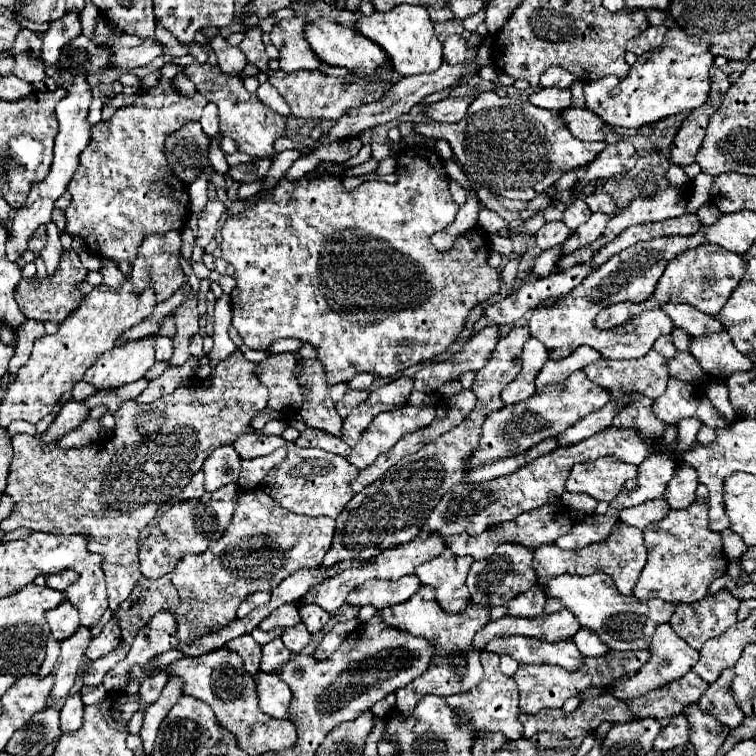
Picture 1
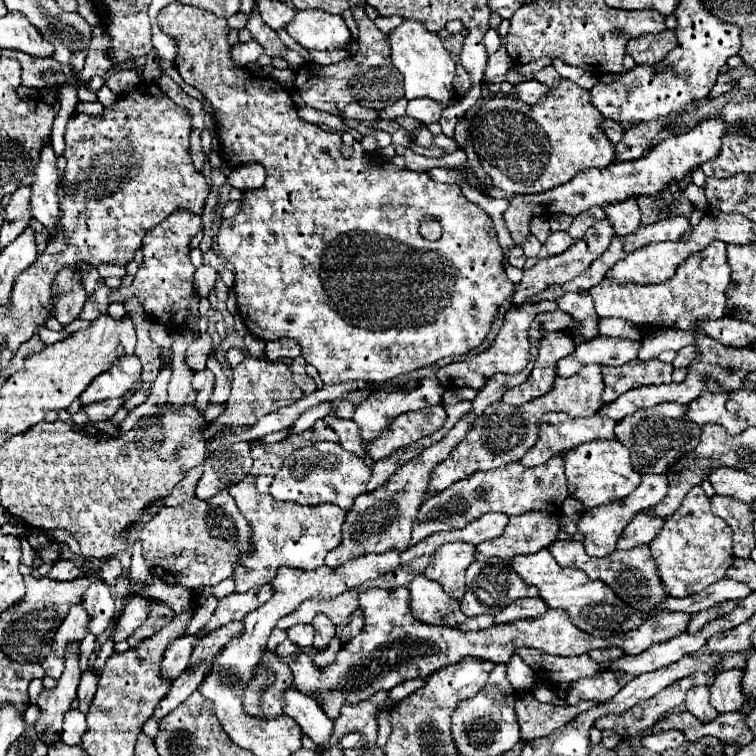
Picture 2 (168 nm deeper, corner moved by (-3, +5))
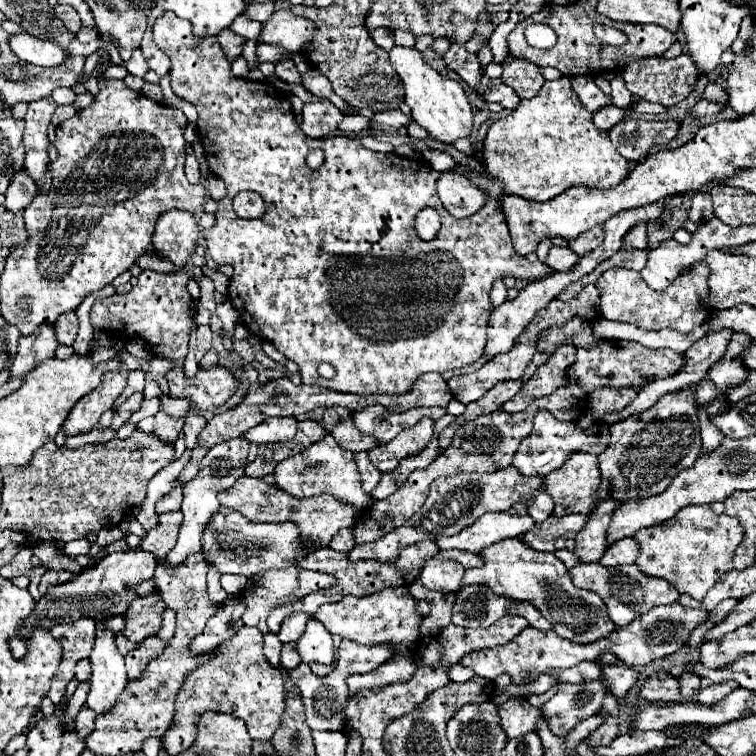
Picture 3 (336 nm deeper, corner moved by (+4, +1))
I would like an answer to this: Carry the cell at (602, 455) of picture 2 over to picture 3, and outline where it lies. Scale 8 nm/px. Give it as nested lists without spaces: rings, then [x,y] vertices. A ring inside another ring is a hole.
[[[575,452],[573,456],[569,456],[569,460],[559,470],[555,470],[543,478],[543,488],[555,502],[551,516],[589,514],[597,504],[593,492],[599,488],[599,482],[601,482],[601,476],[599,476],[599,466],[597,466],[595,454]]]

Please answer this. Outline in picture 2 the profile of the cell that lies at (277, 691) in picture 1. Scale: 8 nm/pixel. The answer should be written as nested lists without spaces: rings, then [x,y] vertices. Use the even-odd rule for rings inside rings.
[[[296,688],[284,690],[284,714],[294,718],[314,744],[328,748],[328,738],[332,734],[334,722],[322,712],[314,698],[302,694]]]

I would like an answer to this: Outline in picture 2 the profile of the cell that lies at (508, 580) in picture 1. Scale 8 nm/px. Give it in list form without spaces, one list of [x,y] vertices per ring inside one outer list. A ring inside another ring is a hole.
[[[486,558],[486,562],[472,562],[466,570],[466,594],[460,602],[462,612],[466,616],[476,616],[476,614],[498,614],[504,606],[512,604],[514,600],[528,598],[528,596],[538,596],[536,586],[528,586],[514,570],[508,566],[508,560],[502,558]]]

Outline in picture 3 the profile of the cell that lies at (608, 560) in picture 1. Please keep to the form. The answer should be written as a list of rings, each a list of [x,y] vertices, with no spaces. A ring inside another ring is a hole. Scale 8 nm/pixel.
[[[599,562],[581,564],[581,566],[575,566],[571,570],[571,580],[575,586],[591,590],[603,598],[607,612],[609,612],[609,618],[615,622],[617,628],[623,628],[629,622],[637,620],[639,616],[647,614],[653,606],[671,604],[671,602],[677,602],[677,598],[679,598],[679,592],[675,590],[673,584],[665,582],[663,578],[653,578],[653,576],[643,574],[635,564],[615,566],[615,568],[605,568]]]

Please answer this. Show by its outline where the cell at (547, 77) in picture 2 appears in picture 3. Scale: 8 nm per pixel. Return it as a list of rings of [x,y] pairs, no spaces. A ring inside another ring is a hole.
[[[507,56],[507,60],[503,62],[501,82],[513,88],[519,98],[533,98],[541,90],[545,78],[541,76],[539,66],[535,66],[533,62]]]

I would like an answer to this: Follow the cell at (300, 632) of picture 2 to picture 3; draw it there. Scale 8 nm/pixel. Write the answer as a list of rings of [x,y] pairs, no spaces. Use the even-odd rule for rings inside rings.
[[[293,612],[289,614],[283,622],[281,622],[281,630],[277,634],[277,638],[285,644],[285,642],[295,642],[299,640],[299,636],[305,632],[305,624],[311,620],[311,614],[307,612]]]

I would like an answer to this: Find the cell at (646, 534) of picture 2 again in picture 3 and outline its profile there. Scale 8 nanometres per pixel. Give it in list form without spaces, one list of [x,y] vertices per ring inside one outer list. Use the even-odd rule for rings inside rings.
[[[623,538],[609,546],[605,552],[605,558],[601,558],[603,566],[621,566],[621,564],[635,564],[635,558],[639,554],[639,546],[633,538]]]

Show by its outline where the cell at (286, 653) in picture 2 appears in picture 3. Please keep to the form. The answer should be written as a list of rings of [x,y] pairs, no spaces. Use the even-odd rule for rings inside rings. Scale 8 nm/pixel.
[[[289,642],[289,644],[283,644],[283,650],[281,650],[281,662],[287,670],[295,668],[299,662],[301,662],[301,656],[297,654],[297,642]]]

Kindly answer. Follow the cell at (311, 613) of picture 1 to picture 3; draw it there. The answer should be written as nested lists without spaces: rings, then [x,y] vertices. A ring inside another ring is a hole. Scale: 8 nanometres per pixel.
[[[315,618],[307,624],[307,630],[299,638],[297,644],[299,644],[299,654],[301,654],[303,662],[319,662],[319,664],[333,664],[335,662],[331,634]]]

